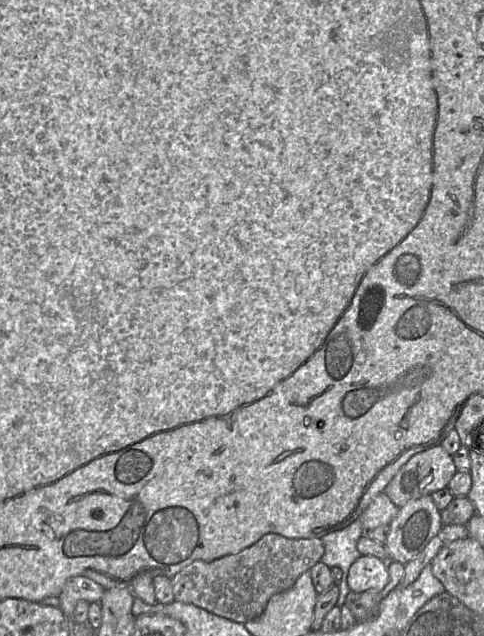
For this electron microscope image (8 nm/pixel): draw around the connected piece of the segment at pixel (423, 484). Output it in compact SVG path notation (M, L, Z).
M442 445L413 455L388 483L384 492L398 508L409 501L448 487L456 466Z

